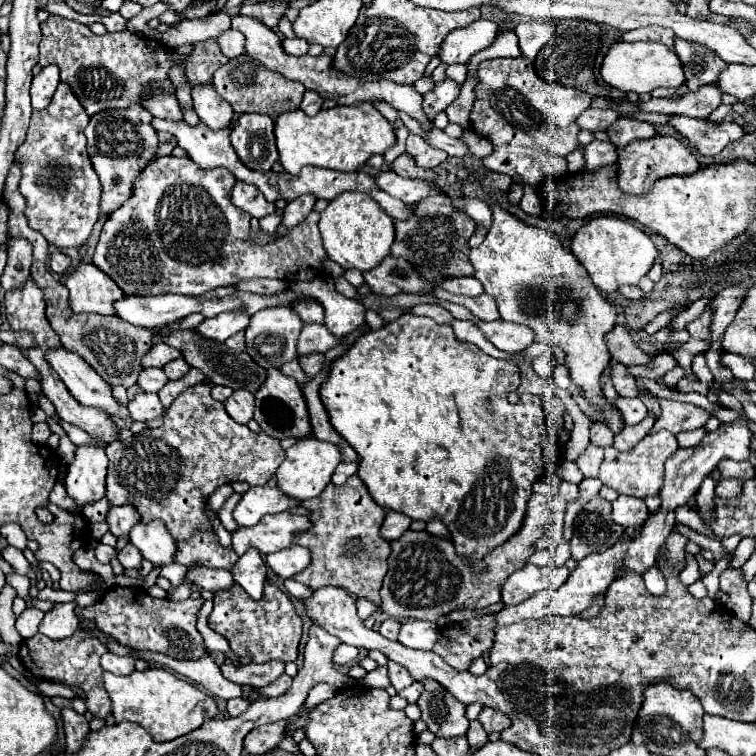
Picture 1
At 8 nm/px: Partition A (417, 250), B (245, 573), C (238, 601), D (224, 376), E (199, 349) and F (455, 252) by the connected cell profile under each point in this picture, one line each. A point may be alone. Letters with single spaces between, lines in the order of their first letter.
A F
B
C
D E

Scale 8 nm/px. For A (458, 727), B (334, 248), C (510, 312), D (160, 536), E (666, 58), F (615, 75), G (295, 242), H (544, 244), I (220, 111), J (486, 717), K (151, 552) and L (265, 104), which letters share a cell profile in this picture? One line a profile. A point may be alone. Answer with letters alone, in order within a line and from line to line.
A
B
C H
D K
E F
G
I
J
L

